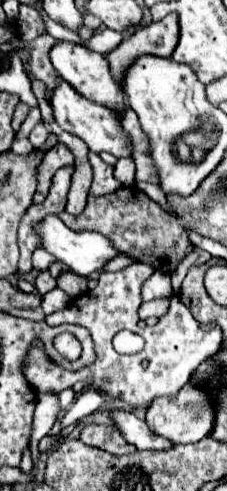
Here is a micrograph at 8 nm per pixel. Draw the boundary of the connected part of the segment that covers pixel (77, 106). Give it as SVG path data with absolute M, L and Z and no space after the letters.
M57 78L55 80L55 88L51 92L51 98L49 98L49 106L53 110L53 116L55 116L55 122L79 136L81 140L85 140L85 144L89 146L91 152L111 152L113 156L117 158L123 158L123 156L129 156L131 154L131 148L129 148L129 140L127 140L127 134L123 132L117 116L113 112L109 112L109 108L101 108L101 104L93 104L89 100L85 100L85 96L81 96L71 84L67 84L65 80Z

